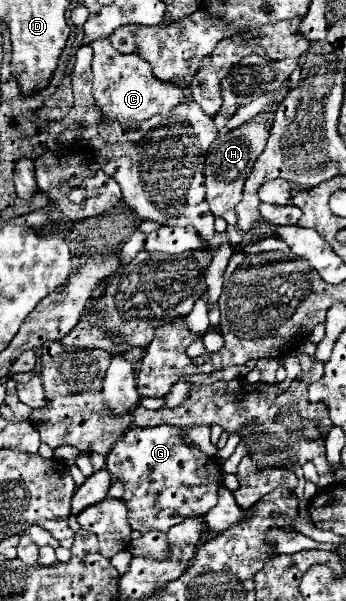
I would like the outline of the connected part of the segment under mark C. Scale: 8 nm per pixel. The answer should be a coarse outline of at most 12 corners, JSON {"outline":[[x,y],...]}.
{"outline":[[94,51],[98,129],[170,115],[190,89],[138,73],[136,55]]}

